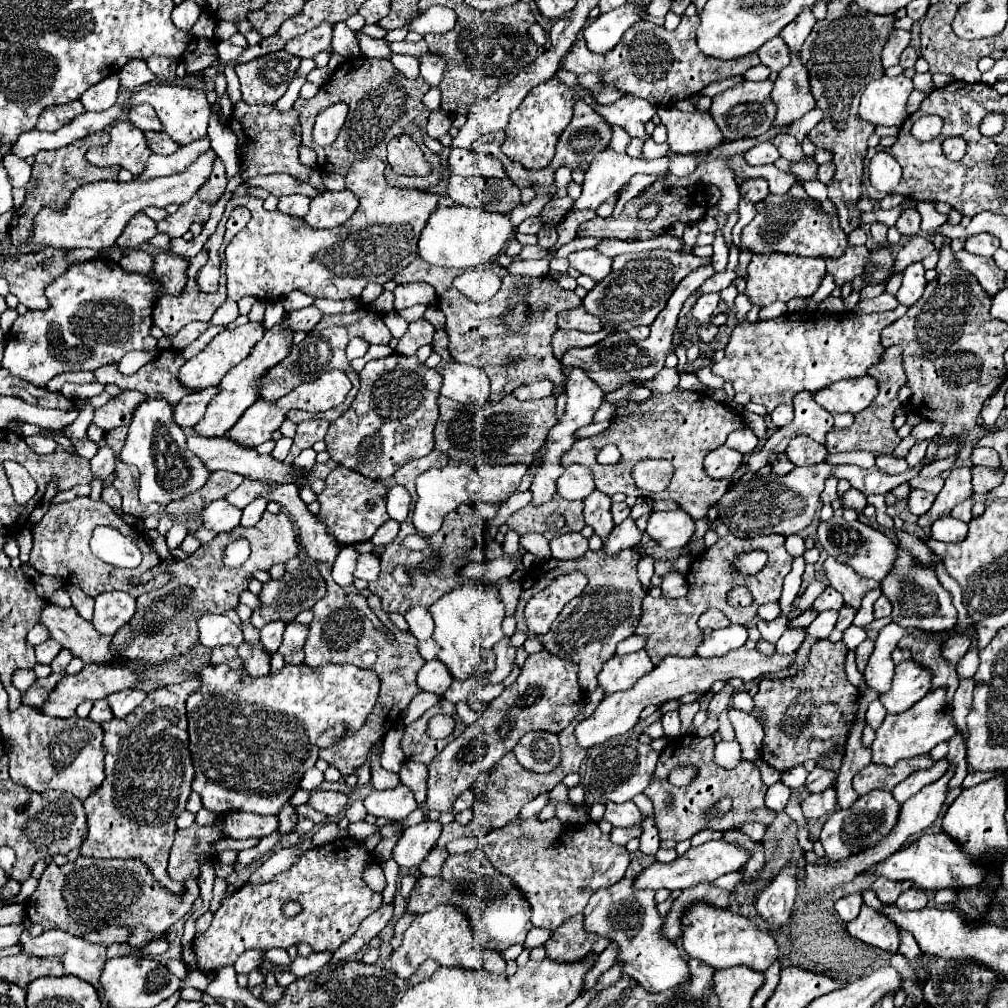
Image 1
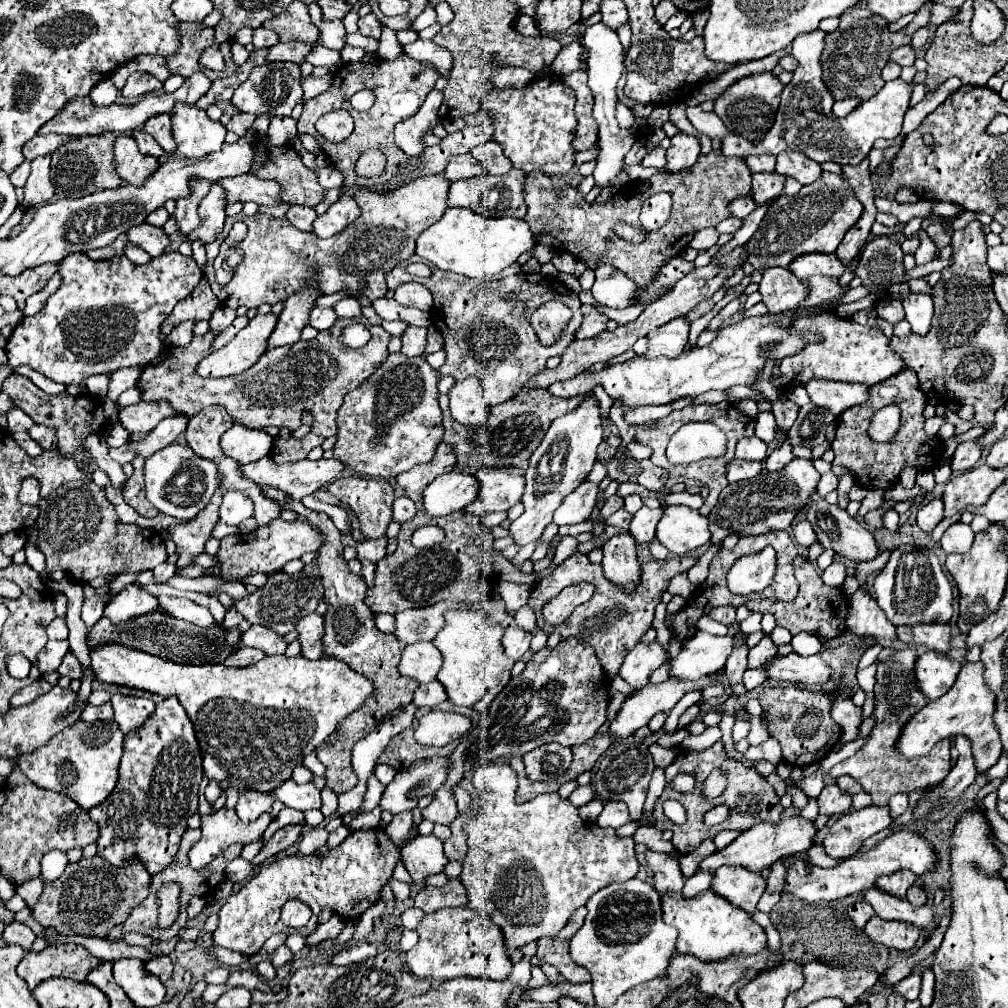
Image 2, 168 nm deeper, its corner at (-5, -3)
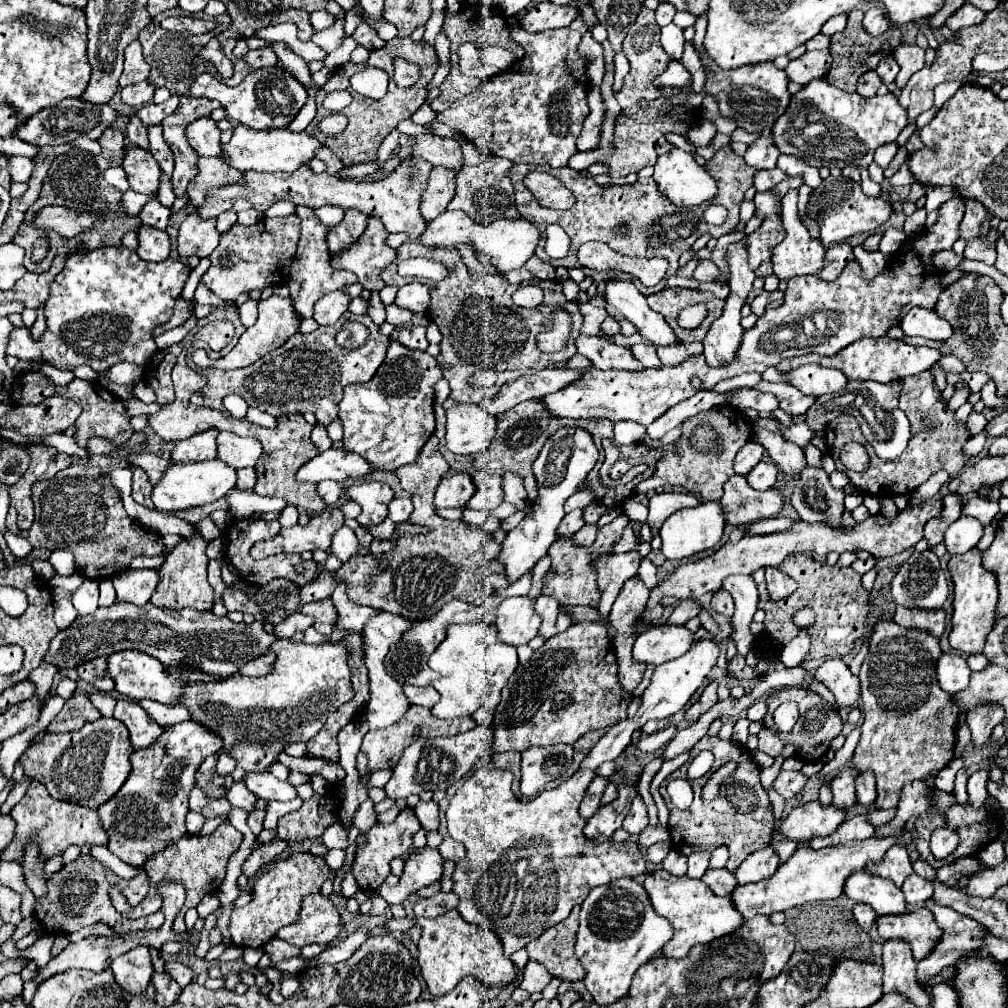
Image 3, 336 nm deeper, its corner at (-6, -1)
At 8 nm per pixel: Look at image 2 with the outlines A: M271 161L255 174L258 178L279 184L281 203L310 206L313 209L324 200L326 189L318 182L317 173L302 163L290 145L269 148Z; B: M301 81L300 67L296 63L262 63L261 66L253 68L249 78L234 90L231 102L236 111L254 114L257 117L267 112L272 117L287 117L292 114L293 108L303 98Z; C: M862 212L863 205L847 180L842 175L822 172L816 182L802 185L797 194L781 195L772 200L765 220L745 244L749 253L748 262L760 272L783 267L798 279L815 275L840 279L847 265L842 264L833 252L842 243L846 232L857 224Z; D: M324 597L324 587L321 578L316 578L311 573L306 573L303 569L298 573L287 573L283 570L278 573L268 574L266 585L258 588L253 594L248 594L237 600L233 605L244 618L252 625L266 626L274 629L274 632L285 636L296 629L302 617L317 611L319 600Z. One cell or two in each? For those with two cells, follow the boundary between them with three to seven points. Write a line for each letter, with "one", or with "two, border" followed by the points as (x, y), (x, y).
A: one
B: one
C: two, border (832, 253), (827, 254), (818, 251), (802, 252), (787, 267)
D: one

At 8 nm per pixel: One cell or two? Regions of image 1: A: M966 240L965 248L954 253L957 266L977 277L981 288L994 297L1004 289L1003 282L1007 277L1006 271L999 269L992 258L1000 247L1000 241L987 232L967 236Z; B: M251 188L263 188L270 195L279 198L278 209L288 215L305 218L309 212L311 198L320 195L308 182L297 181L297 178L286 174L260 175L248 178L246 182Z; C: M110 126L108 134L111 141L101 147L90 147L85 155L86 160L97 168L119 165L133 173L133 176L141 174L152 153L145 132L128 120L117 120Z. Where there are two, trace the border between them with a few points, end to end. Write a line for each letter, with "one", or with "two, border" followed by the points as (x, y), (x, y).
A: two, border (964, 250), (972, 254), (991, 257)
B: two, border (279, 198), (283, 194), (294, 193), (304, 194), (310, 198)
C: one

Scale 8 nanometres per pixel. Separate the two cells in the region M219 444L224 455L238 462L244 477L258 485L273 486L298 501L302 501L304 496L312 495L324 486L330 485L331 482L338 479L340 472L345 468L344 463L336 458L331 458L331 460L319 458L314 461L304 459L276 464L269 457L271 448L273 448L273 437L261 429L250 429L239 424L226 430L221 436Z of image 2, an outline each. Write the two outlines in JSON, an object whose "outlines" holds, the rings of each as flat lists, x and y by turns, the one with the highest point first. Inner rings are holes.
{"outlines":[[[235,424,224,432,219,444,224,455,243,465,269,456,273,448,273,437,261,429]],[[265,456,265,458,257,460,257,462,240,465,240,468,241,472,244,473,244,477,254,481,254,483,273,486,273,488,284,491,286,495,294,500,302,501,304,496,312,495,317,490,321,490,324,486,328,486,331,482,337,480,345,465,340,460,336,460,336,458,331,458,331,460,319,458,314,461,304,459,276,464,269,456]]]}

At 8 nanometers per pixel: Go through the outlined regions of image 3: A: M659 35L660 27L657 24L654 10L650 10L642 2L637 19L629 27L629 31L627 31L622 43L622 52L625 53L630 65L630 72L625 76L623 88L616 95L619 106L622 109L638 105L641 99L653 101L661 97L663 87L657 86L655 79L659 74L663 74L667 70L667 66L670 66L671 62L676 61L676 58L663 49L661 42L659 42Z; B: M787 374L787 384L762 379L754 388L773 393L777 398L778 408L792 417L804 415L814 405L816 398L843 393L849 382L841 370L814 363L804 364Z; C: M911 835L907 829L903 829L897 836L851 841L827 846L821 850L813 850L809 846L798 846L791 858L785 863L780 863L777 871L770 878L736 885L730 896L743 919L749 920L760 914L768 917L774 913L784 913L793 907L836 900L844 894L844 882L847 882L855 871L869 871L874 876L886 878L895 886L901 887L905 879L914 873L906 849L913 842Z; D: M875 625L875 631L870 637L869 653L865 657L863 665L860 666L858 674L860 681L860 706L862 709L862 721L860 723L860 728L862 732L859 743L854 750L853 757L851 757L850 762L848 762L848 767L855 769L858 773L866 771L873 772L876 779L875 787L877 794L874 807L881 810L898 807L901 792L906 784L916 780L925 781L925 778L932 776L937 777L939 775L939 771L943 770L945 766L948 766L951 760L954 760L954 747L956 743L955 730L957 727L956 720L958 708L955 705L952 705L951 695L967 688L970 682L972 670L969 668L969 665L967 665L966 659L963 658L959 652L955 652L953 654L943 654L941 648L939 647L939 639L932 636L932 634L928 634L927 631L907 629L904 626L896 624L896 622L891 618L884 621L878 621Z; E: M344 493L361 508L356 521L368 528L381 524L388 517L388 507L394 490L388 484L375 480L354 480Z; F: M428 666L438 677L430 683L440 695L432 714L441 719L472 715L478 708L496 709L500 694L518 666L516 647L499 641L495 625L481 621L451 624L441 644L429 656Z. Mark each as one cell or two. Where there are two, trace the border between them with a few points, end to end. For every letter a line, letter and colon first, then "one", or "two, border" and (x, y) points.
A: one
B: two, border (787, 383), (801, 391), (815, 399)
C: two, border (905, 847), (893, 845), (884, 854), (879, 863), (871, 862), (865, 868), (866, 870)
D: two, border (941, 652), (935, 663), (935, 675), (938, 685), (951, 694)
E: one
F: one

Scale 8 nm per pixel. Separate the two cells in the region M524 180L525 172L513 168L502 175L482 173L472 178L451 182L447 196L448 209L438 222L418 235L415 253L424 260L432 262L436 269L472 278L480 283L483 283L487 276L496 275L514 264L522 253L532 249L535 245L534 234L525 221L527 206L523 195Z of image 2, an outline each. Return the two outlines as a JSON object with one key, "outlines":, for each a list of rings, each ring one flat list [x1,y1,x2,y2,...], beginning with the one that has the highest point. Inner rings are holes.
{"outlines":[[[513,168,510,172,502,175,482,173,472,178,451,182,448,196,448,207,470,209,484,218,511,217,525,219,527,206,523,195,523,181,525,172]],[[448,207,438,222,432,224,432,226,429,226,418,235,415,253,424,260,432,262,436,269,450,271,483,283,487,276,496,275,511,264,514,264,522,253,532,249,534,245,534,234,530,231,525,219,511,217,489,219,472,212,470,209]]]}

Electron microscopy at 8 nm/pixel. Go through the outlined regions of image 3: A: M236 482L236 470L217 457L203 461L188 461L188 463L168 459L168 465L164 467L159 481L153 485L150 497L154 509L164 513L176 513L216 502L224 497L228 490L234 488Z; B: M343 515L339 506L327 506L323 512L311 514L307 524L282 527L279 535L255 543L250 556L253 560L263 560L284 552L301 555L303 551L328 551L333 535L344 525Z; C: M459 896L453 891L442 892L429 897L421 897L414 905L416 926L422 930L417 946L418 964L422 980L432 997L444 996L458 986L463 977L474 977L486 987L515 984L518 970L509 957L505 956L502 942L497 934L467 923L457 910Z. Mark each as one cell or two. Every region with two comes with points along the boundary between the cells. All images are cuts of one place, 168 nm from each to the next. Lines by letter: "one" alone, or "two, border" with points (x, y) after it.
A: one
B: one
C: two, border (456, 909), (453, 908), (445, 911), (435, 917), (420, 916), (417, 919)

